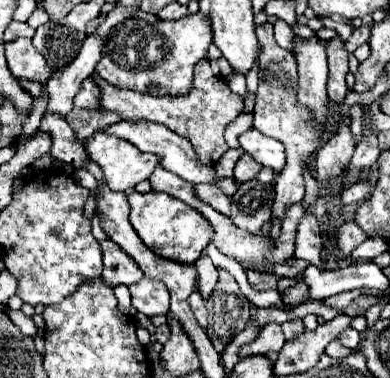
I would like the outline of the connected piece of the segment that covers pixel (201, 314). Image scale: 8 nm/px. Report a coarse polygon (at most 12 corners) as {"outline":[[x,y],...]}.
{"outline":[[198,292],[188,302],[198,324],[206,328],[208,310]]}

